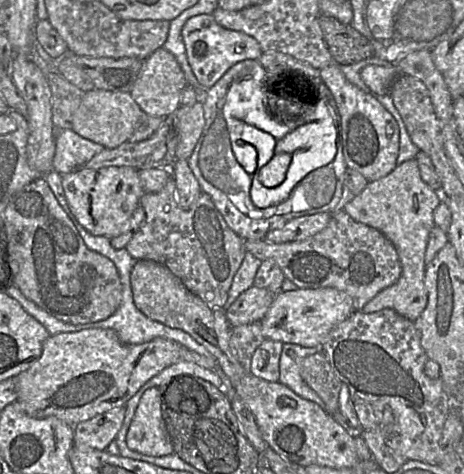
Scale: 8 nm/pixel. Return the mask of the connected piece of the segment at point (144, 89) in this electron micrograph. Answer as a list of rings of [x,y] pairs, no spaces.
[[[160,47],[144,59],[142,71],[130,94],[144,113],[155,117],[168,117],[173,116],[181,106],[182,92],[186,85],[184,72],[175,56]]]

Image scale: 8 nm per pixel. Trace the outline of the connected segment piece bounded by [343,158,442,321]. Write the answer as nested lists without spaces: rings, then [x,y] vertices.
[[[413,158],[397,165],[385,177],[369,181],[365,189],[345,205],[343,211],[351,218],[379,230],[393,243],[402,266],[399,279],[370,300],[362,312],[373,313],[389,308],[415,321],[424,311],[428,301],[424,284],[425,251],[434,227],[433,213],[441,201],[441,192],[433,190],[422,180],[418,162]]]

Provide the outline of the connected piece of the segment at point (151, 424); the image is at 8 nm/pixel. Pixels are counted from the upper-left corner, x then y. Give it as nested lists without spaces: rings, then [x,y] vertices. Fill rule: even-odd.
[[[157,387],[142,395],[126,435],[130,450],[148,456],[167,456],[173,446],[166,432],[161,412],[161,393]]]

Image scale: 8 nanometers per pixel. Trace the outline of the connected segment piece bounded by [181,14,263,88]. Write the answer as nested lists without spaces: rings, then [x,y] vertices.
[[[212,14],[189,18],[181,31],[188,62],[200,85],[211,88],[233,65],[243,60],[258,60],[263,50],[252,36],[219,25]]]

